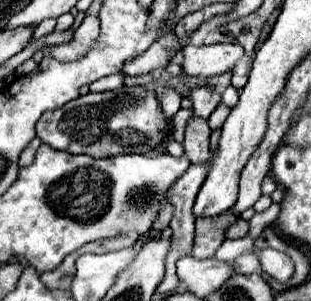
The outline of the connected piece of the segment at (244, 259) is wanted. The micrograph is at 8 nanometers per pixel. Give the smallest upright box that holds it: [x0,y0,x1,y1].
[233,253,263,275]

